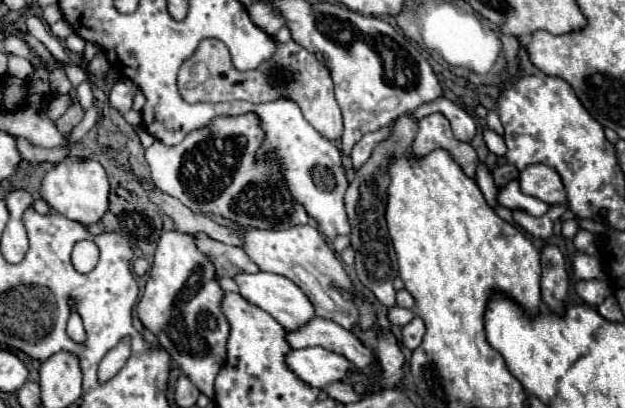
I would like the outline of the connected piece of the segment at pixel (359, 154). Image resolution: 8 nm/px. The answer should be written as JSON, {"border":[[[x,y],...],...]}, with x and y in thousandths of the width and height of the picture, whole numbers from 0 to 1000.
{"border":[[[619,306],[619,311],[606,316],[606,321],[600,321],[600,326],[584,331],[584,336],[565,360],[565,370],[562,370],[562,390],[565,390],[565,409],[568,409],[568,414],[574,414],[574,409],[584,400],[584,390],[594,380],[597,355],[606,350],[610,341],[616,341],[616,336],[622,331],[622,321],[626,321],[626,306]]]}

